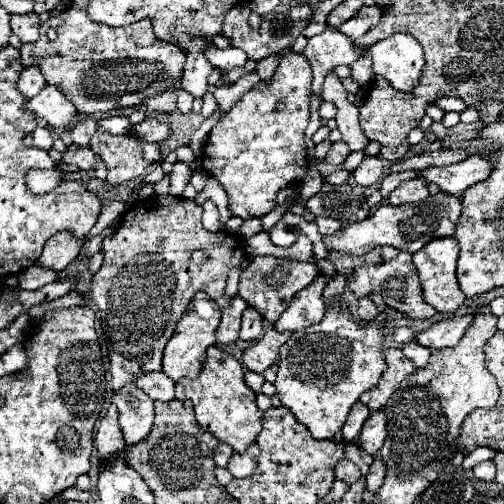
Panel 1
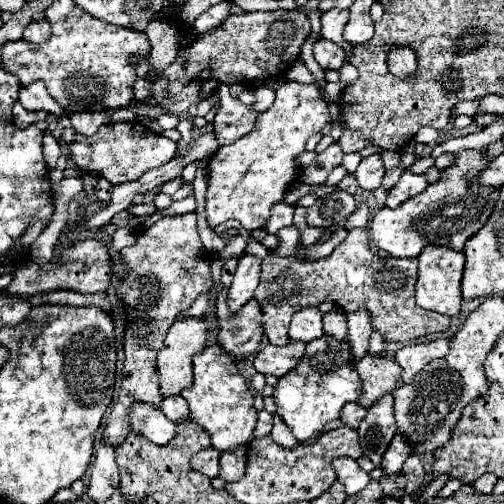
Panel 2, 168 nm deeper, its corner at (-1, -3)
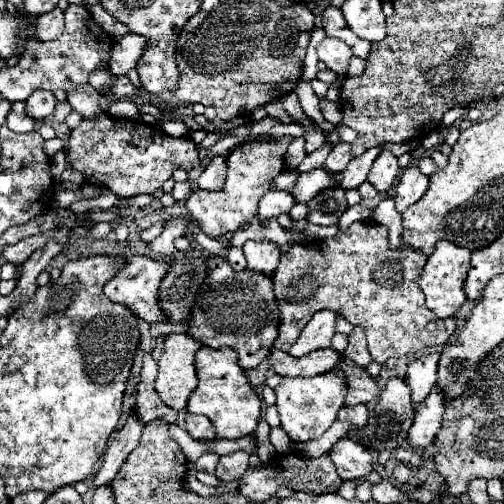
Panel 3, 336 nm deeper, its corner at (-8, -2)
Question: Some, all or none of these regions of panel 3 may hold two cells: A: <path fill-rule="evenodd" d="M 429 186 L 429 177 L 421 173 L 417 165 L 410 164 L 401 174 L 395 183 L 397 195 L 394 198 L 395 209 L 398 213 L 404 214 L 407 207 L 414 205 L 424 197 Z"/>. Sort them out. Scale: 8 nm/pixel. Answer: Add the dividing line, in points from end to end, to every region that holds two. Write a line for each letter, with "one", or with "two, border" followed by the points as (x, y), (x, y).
A: one

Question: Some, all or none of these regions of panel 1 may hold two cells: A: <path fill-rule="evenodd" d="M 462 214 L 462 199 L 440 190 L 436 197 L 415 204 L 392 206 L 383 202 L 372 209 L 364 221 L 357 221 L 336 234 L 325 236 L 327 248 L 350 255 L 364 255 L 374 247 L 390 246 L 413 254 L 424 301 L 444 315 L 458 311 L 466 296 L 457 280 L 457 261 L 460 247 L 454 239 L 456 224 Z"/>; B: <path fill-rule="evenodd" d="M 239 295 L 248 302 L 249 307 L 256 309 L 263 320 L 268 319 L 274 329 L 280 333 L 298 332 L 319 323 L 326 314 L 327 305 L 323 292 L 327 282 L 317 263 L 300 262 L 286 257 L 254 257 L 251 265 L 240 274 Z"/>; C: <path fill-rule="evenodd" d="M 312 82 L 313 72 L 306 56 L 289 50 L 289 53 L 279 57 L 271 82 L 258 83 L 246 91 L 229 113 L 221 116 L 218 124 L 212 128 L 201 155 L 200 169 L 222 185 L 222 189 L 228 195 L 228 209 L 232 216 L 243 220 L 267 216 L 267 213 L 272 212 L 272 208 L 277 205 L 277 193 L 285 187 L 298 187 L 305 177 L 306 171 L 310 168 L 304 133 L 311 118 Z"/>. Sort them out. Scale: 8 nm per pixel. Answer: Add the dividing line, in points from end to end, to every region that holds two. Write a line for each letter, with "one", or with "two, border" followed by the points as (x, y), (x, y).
A: two, border (452, 237), (433, 238), (413, 254)
B: two, border (321, 274), (291, 299), (274, 324)
C: one

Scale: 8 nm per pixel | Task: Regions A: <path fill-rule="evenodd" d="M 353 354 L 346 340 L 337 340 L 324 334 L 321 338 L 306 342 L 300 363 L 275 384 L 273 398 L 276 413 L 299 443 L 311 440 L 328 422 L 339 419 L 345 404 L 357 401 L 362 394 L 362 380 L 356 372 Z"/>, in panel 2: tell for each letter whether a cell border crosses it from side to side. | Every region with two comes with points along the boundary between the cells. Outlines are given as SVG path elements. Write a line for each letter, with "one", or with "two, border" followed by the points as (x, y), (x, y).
A: one

